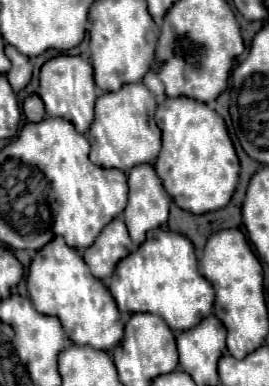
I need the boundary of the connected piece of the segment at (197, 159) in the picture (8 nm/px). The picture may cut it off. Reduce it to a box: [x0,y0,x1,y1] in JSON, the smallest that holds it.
[155,99,239,215]

